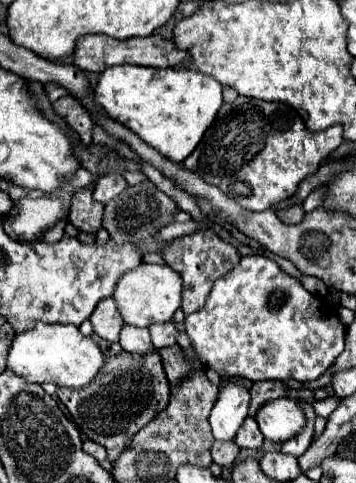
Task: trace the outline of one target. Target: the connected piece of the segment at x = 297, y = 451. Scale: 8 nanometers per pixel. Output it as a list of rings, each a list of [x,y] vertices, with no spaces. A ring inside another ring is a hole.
[[[303,402],[303,408],[305,408],[305,412],[307,412],[307,428],[305,428],[297,438],[291,438],[291,440],[287,440],[287,442],[281,444],[281,452],[283,452],[283,454],[291,454],[291,456],[295,456],[295,458],[299,458],[299,456],[309,448],[311,438],[313,438],[315,412],[313,412],[313,408],[311,408],[307,402]]]

